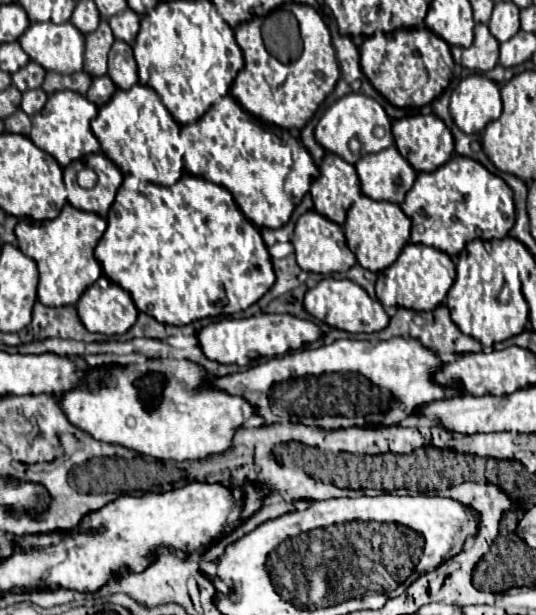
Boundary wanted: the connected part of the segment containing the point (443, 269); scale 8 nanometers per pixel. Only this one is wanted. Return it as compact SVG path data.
M407 244L397 262L378 274L375 284L376 297L383 306L397 306L425 312L437 308L455 280L455 264L451 258L431 246Z

